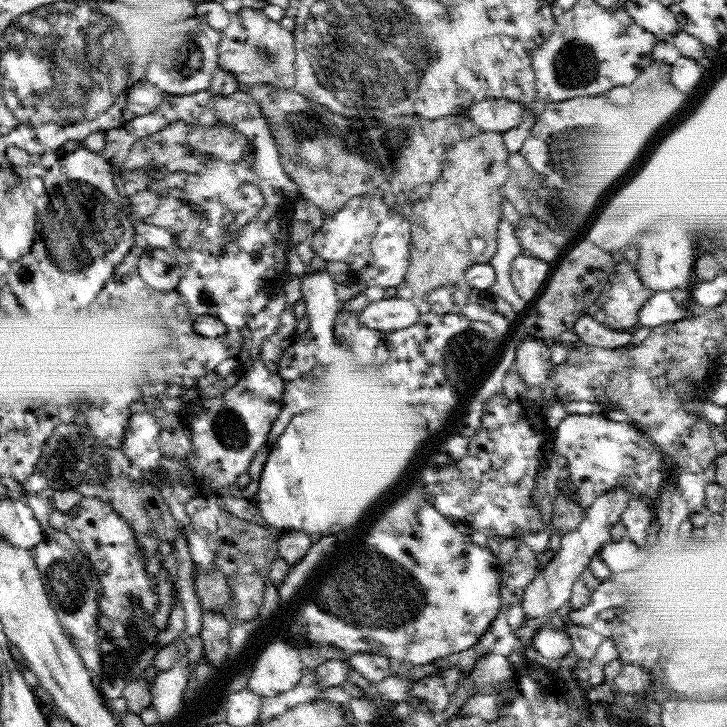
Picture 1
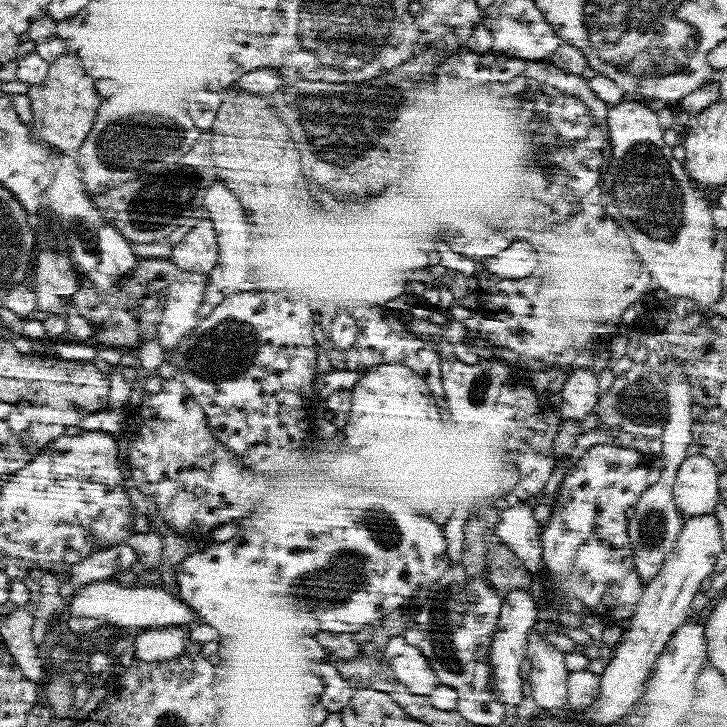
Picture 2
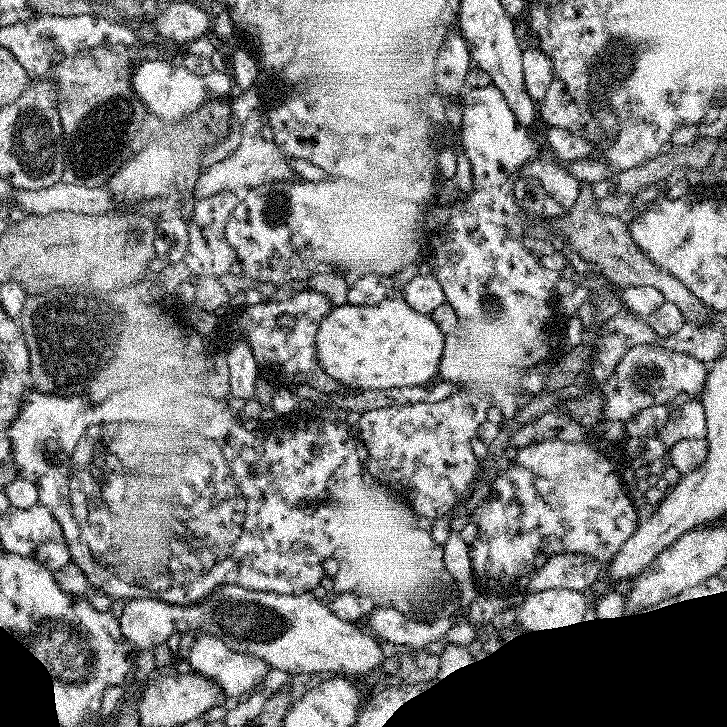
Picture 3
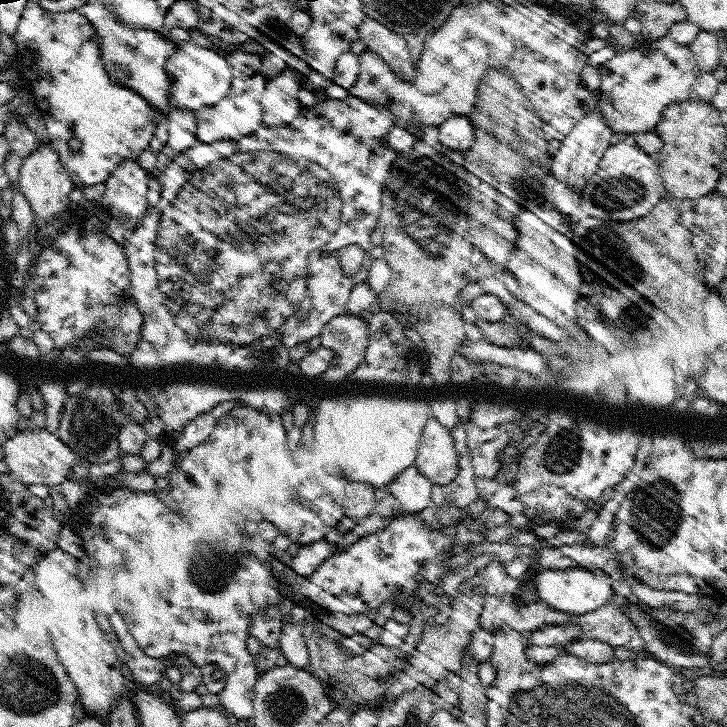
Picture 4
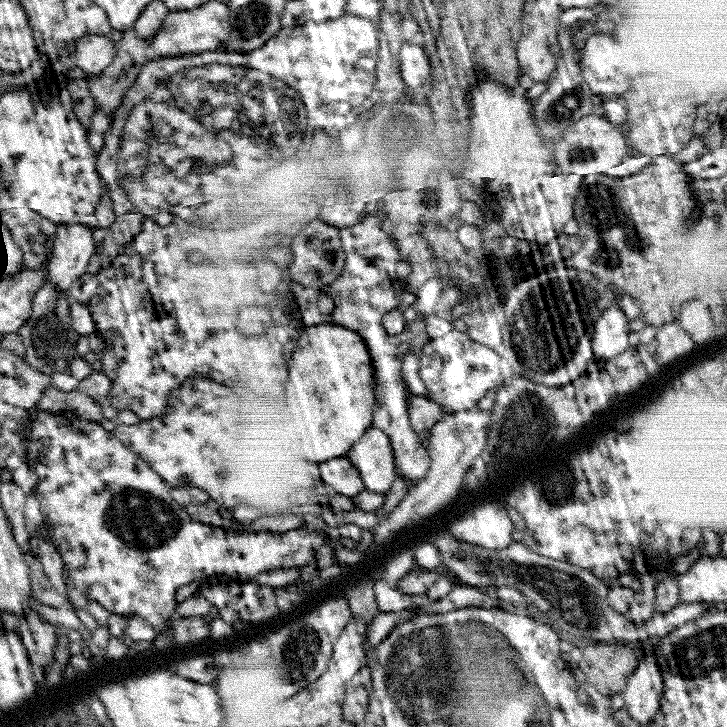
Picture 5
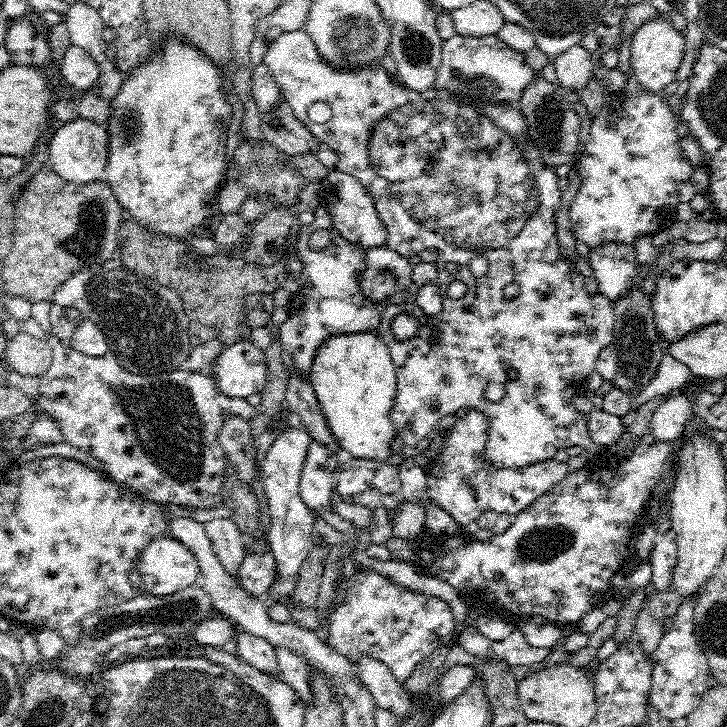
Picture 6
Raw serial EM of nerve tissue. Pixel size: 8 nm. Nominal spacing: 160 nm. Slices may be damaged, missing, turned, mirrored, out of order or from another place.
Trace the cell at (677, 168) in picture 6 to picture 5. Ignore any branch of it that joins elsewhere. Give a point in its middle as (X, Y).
(45, 173)

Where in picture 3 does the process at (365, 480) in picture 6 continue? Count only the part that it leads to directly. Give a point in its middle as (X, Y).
(424, 292)

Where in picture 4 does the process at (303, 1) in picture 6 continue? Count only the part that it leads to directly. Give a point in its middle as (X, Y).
(545, 47)

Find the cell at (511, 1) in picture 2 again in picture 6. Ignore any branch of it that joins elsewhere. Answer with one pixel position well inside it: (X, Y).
(485, 67)

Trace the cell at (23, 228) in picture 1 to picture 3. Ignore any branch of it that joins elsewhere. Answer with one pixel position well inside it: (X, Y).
(172, 699)

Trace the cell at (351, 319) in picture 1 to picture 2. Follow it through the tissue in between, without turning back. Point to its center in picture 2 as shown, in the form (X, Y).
(380, 338)

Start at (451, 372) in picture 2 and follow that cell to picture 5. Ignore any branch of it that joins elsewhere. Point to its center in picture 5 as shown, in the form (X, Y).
(204, 441)

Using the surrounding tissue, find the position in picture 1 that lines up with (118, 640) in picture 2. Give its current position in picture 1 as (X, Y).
(577, 630)

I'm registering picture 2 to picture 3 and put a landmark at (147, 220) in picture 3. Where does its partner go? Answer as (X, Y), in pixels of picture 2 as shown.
(246, 227)

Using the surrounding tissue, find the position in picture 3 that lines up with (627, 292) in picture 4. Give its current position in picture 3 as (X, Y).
(121, 115)

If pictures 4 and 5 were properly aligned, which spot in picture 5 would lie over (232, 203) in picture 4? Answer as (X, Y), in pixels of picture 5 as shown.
(194, 102)

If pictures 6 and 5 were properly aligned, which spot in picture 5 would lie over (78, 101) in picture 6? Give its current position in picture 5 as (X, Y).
(595, 104)

